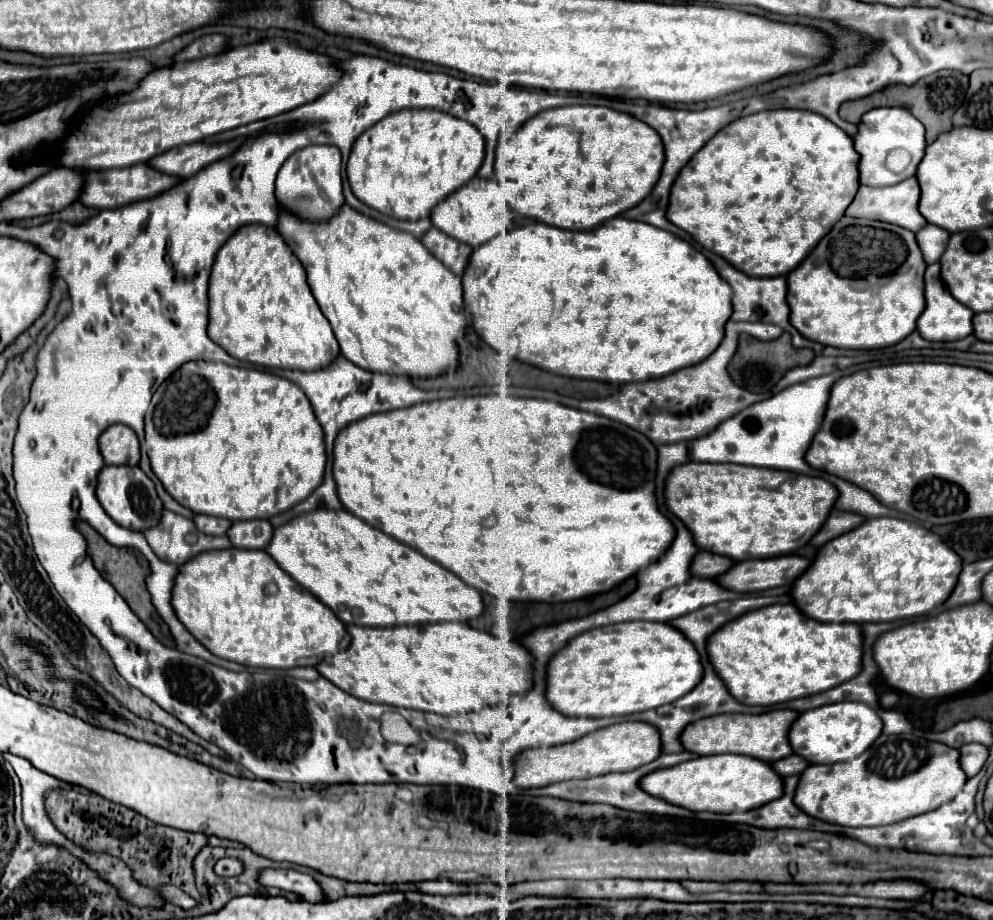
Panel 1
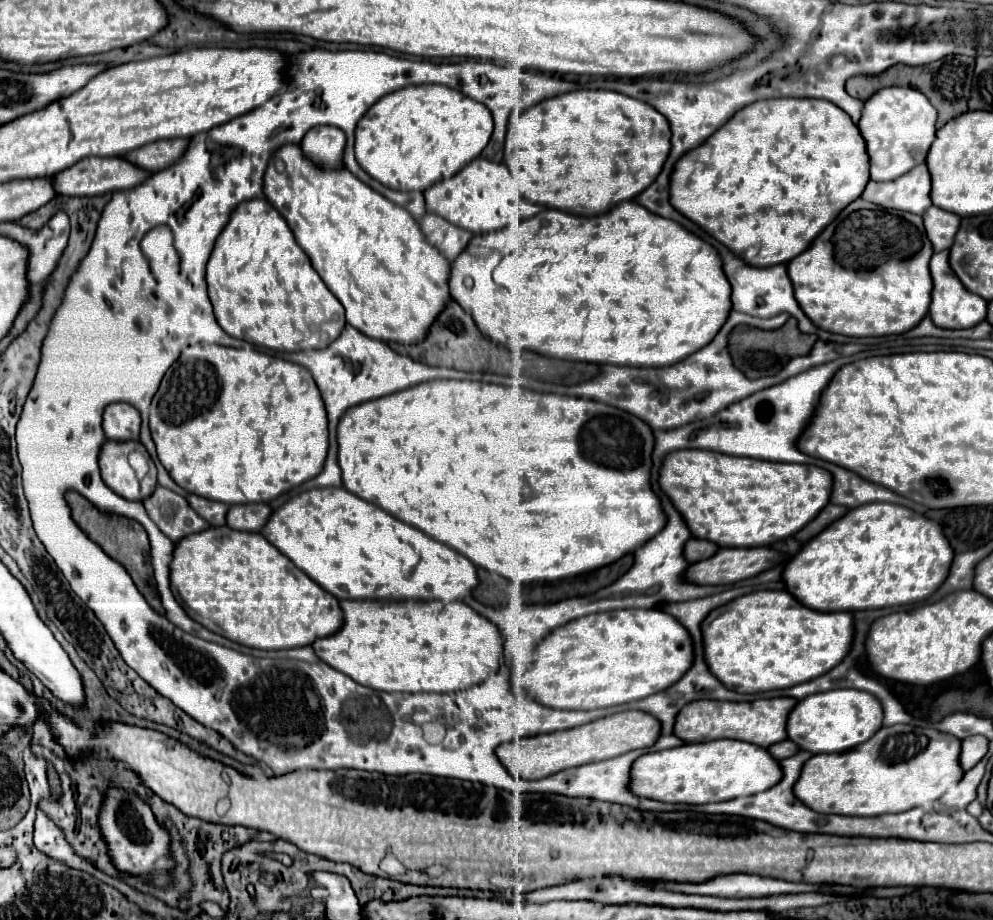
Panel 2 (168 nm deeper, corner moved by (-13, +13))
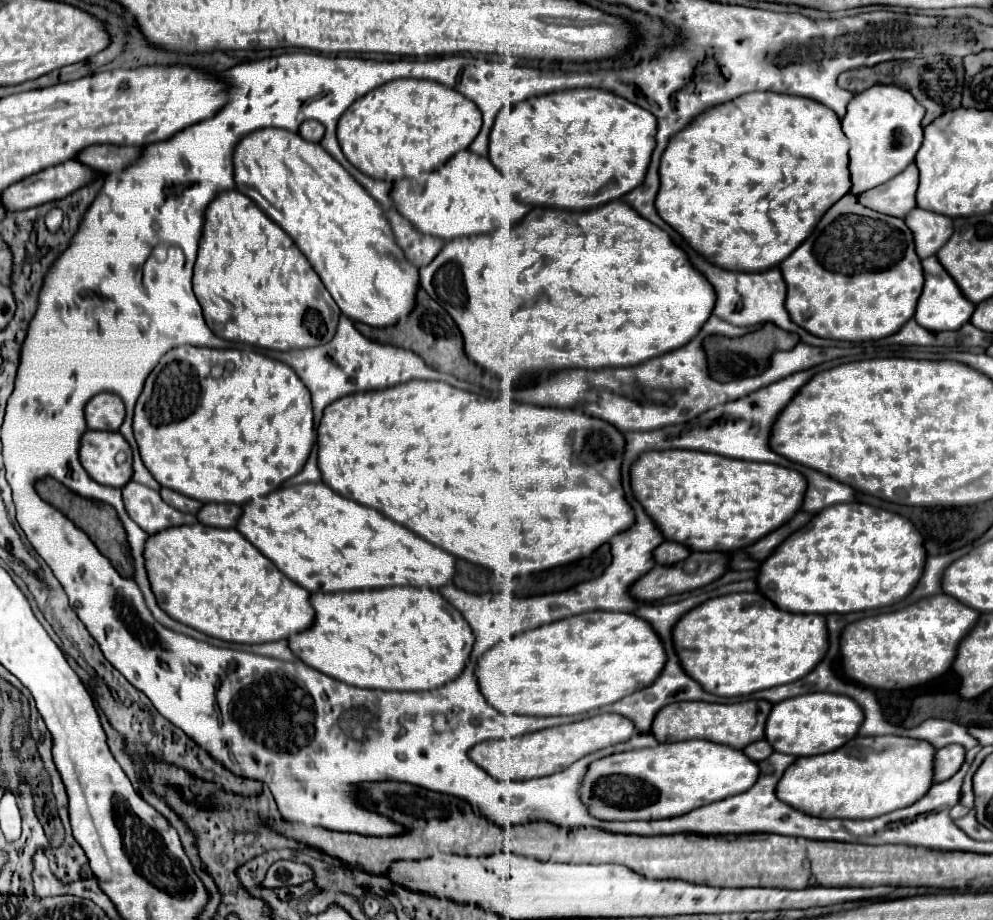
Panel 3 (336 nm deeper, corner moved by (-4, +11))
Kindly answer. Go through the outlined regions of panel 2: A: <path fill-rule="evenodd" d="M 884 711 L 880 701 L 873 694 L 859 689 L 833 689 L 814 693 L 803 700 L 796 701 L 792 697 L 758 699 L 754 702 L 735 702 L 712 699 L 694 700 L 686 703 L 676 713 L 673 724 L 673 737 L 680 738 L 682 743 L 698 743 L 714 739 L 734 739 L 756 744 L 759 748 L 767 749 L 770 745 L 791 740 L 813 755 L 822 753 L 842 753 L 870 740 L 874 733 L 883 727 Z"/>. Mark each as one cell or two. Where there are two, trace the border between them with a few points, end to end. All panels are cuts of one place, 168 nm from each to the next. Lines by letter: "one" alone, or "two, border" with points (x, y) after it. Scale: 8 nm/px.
A: two, border (797, 701), (787, 714), (785, 720), (784, 731), (787, 738)

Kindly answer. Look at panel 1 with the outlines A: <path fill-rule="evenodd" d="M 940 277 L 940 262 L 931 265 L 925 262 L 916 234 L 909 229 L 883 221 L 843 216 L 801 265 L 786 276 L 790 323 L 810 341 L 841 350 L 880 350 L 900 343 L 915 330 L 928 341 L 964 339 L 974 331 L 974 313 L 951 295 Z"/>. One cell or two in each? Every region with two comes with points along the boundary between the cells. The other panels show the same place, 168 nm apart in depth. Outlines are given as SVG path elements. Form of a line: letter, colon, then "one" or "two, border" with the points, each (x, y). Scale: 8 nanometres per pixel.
A: two, border (928, 265), (923, 275), (925, 306), (916, 319), (916, 329)

